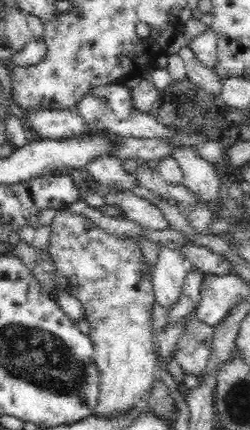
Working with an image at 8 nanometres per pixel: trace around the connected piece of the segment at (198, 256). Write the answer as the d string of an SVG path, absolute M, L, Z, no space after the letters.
M187 244L181 247L181 254L187 264L212 276L226 276L234 273L233 265L225 257L217 255L215 251L211 251L205 246Z

